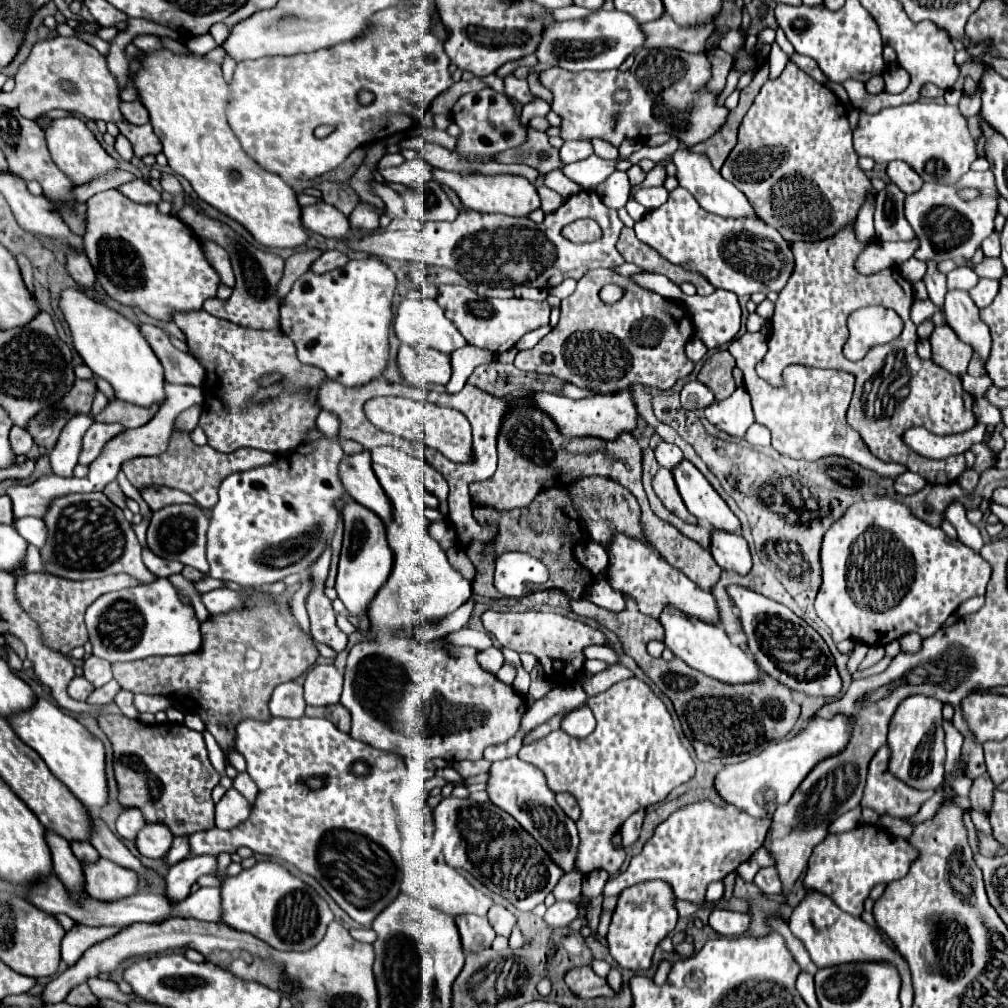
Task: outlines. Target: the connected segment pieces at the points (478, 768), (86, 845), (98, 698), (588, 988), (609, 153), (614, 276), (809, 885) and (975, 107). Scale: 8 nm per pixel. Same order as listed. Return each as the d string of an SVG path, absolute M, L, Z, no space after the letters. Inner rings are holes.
M461 760L461 762L455 762L453 768L455 768L463 778L469 778L469 776L487 772L487 770L491 768L491 762L487 762L487 760Z
M87 840L85 842L71 842L71 850L81 860L95 860L99 856L97 850Z
M111 680L111 682L107 682L105 686L93 690L93 694L87 698L87 704L97 704L97 706L109 704L109 702L113 702L113 698L115 698L115 694L117 694L119 690L121 690L121 686L119 686L115 680Z
M581 966L581 968L573 968L565 974L565 982L569 986L569 990L579 996L579 998L599 998L599 996L609 996L613 998L615 992L611 990L611 986L607 984L605 978L599 978L591 968Z
M593 139L591 143L594 148L594 154L603 159L612 160L616 159L619 155L618 148L608 142L601 139Z
M591 270L577 282L577 290L563 300L559 324L537 346L521 350L515 364L597 392L617 392L631 384L669 390L693 370L693 362L685 356L685 344L693 330L683 304L667 300L613 270ZM609 282L627 288L627 294L615 304L605 304L599 298L599 290ZM543 354L551 354L553 362L545 364Z
M861 824L855 830L831 834L819 846L815 846L809 858L803 886L807 892L815 890L819 894L827 894L841 910L847 910L853 916L861 916L863 902L871 888L877 884L893 882L895 878L903 878L917 858L919 852L909 844L909 840L891 836L877 826Z
M978 86L973 96L968 96L963 91L963 96L959 102L960 113L964 117L975 117L979 114L981 108L981 87Z

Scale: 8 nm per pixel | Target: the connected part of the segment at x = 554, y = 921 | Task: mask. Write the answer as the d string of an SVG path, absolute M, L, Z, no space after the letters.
M555 902L547 914L545 914L545 922L549 926L569 926L573 920L577 920L581 916L581 906L575 902Z

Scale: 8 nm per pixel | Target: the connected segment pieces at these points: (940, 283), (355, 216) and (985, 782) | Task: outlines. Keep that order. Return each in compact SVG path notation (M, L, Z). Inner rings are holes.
M929 262L927 264L929 270L923 278L925 286L927 286L927 292L929 292L929 300L941 308L943 312L943 300L945 300L945 292L947 292L947 276L937 272L937 264L935 262Z
M363 202L357 204L357 208L353 210L349 222L351 222L351 226L355 226L363 232L379 230L379 214L369 204L363 204Z
M987 773L974 779L969 793L972 809L988 814L991 810L994 790L995 785Z

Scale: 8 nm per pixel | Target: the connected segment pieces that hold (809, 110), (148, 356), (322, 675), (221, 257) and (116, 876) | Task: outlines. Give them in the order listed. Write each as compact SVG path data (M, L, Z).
M793 62L785 66L779 80L769 80L753 100L739 126L737 146L725 160L721 176L733 182L747 196L755 214L769 226L775 226L787 242L817 242L831 238L857 220L857 214L869 194L877 196L871 180L857 166L845 104Z
M65 288L59 294L59 308L71 330L73 348L79 352L83 362L93 370L95 376L105 378L119 400L151 406L165 400L163 392L163 368L149 348L149 342L139 332L139 326L129 322L119 312L91 300L81 288Z
M317 664L305 678L305 702L311 706L331 706L341 698L343 674L331 664Z
M203 242L203 250L207 254L207 260L211 262L211 266L217 270L217 274L221 276L221 282L229 288L235 286L235 278L233 278L233 270L231 270L231 264L229 264L229 258L227 258L227 252L217 246L215 242Z
M99 858L95 862L81 862L83 866L83 888L89 896L113 902L137 892L137 874L129 868L117 866L111 860Z

